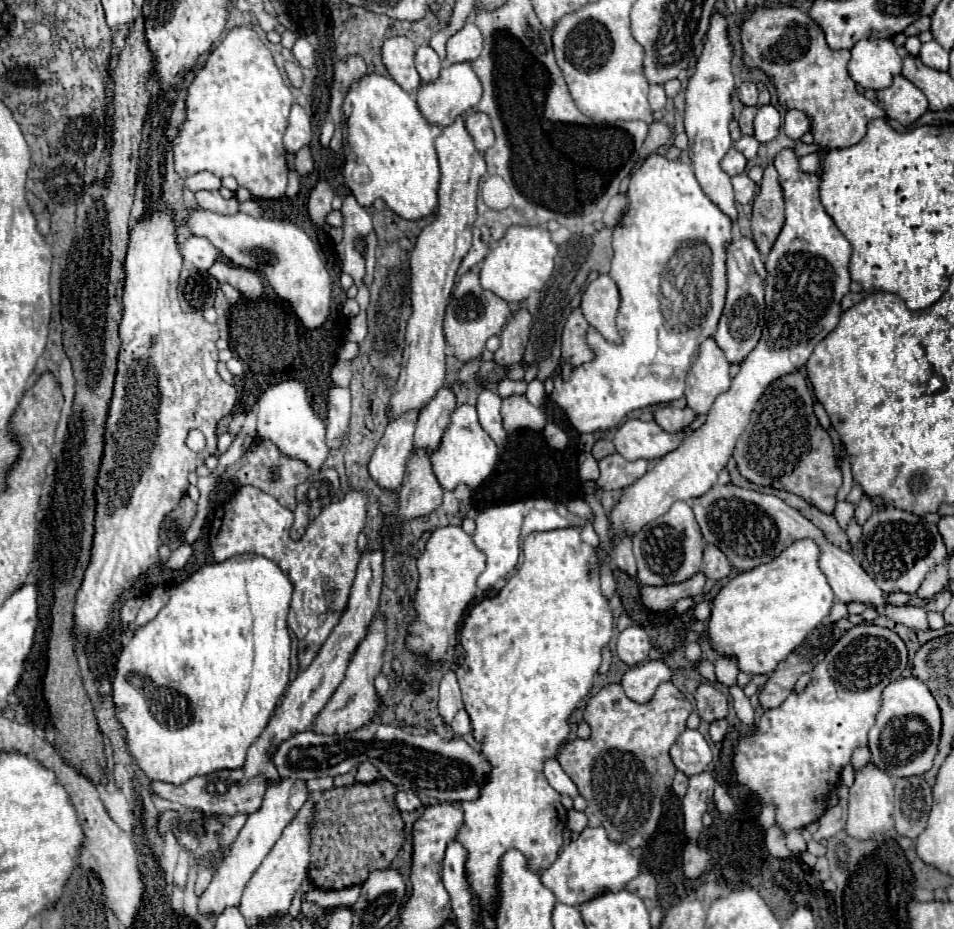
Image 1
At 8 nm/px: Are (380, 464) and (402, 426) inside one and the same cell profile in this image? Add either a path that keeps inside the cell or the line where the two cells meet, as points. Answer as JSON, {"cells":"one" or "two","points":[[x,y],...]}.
{"cells":"one","points":[[394,445]]}

